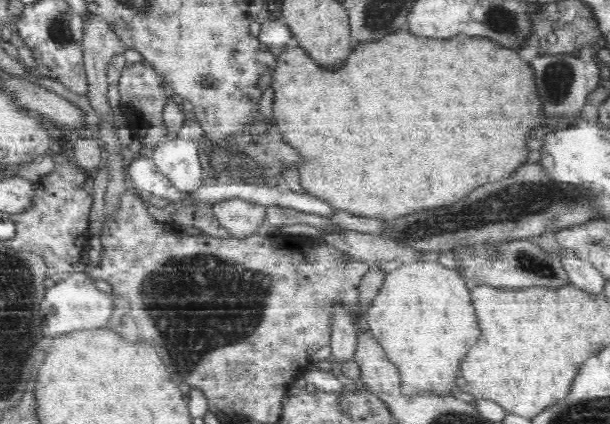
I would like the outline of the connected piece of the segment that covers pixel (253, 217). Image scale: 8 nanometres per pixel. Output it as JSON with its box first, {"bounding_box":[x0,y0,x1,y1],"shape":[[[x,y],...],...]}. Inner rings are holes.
{"bounding_box":[211,198,266,239],"shape":[[[231,198],[219,201],[211,206],[220,224],[230,231],[232,237],[243,239],[256,232],[261,233],[266,226],[265,209],[243,199]]]}

